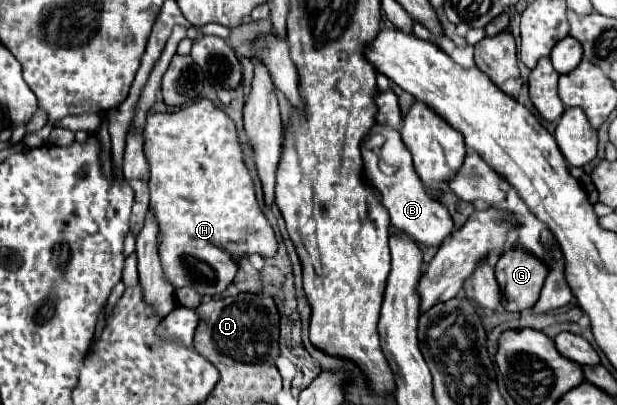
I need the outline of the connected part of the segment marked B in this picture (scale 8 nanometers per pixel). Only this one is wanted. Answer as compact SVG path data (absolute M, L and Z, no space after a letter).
M375 125L375 127L373 127L373 133L381 133L381 135L387 139L387 141L385 141L385 145L381 147L381 155L383 155L383 159L385 159L387 163L391 163L391 165L395 165L395 167L397 167L397 171L395 171L393 175L383 175L383 173L379 171L379 159L381 159L381 155L375 155L373 151L369 151L369 149L365 149L365 147L363 147L365 179L367 179L367 183L369 183L369 185L373 185L373 187L377 187L377 189L379 189L379 193L381 193L381 203L383 203L383 205L387 207L387 211L389 211L391 225L393 225L393 227L397 227L397 229L401 229L401 231L405 231L405 233L409 233L413 239L417 239L417 243L421 243L421 245L425 245L425 247L439 247L441 243L445 243L445 239L451 239L451 235L455 233L455 223L453 223L451 213L449 213L449 211L447 211L447 209L445 209L439 201L431 199L431 197L425 193L423 185L421 185L421 181L419 181L419 177L417 177L417 173L415 173L415 169L413 169L411 153L409 153L409 151L407 151L407 147L403 145L399 131L397 131L397 129L391 129L391 127Z

